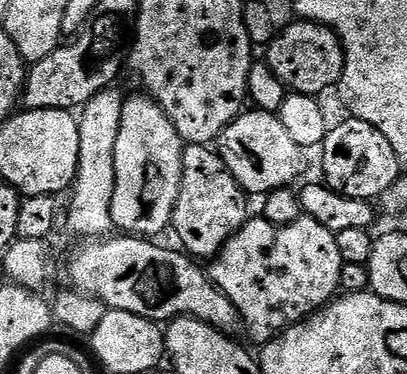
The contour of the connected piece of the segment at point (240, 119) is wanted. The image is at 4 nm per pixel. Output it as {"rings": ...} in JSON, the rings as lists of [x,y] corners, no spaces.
{"rings":[[[241,112],[221,134],[218,151],[222,162],[226,162],[226,170],[234,174],[238,186],[252,198],[263,198],[269,192],[295,185],[295,180],[304,172],[305,149],[300,148],[298,142],[291,140],[290,134],[282,127],[279,115],[275,112]]]}

